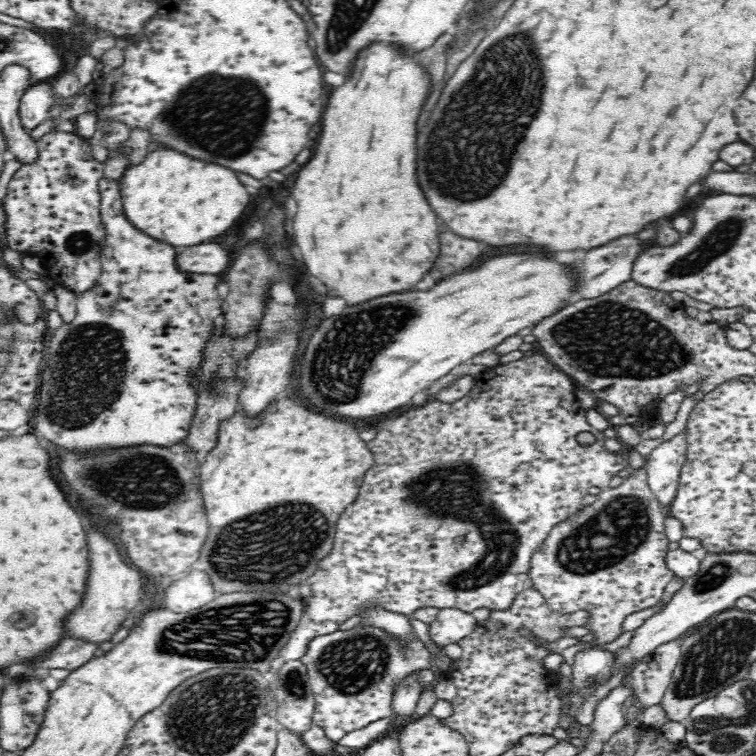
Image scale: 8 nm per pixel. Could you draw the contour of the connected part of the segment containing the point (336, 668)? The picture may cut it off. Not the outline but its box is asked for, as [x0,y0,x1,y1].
[299,623,453,744]

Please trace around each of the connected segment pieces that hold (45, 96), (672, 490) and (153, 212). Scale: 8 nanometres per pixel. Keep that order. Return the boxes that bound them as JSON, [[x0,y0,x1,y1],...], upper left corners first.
[[19,83,54,132],[646,427,686,508],[117,145,250,249]]

